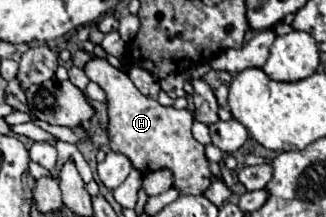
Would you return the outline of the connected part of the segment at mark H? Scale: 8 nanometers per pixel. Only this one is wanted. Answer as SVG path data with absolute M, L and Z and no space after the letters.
M90 58L84 66L86 76L100 84L108 96L108 114L110 114L110 148L130 158L132 166L140 172L152 172L158 168L168 168L174 174L174 186L180 194L202 194L212 182L212 172L204 154L204 146L194 140L190 126L194 116L188 110L164 108L154 98L146 98L132 84L132 80L104 58Z

